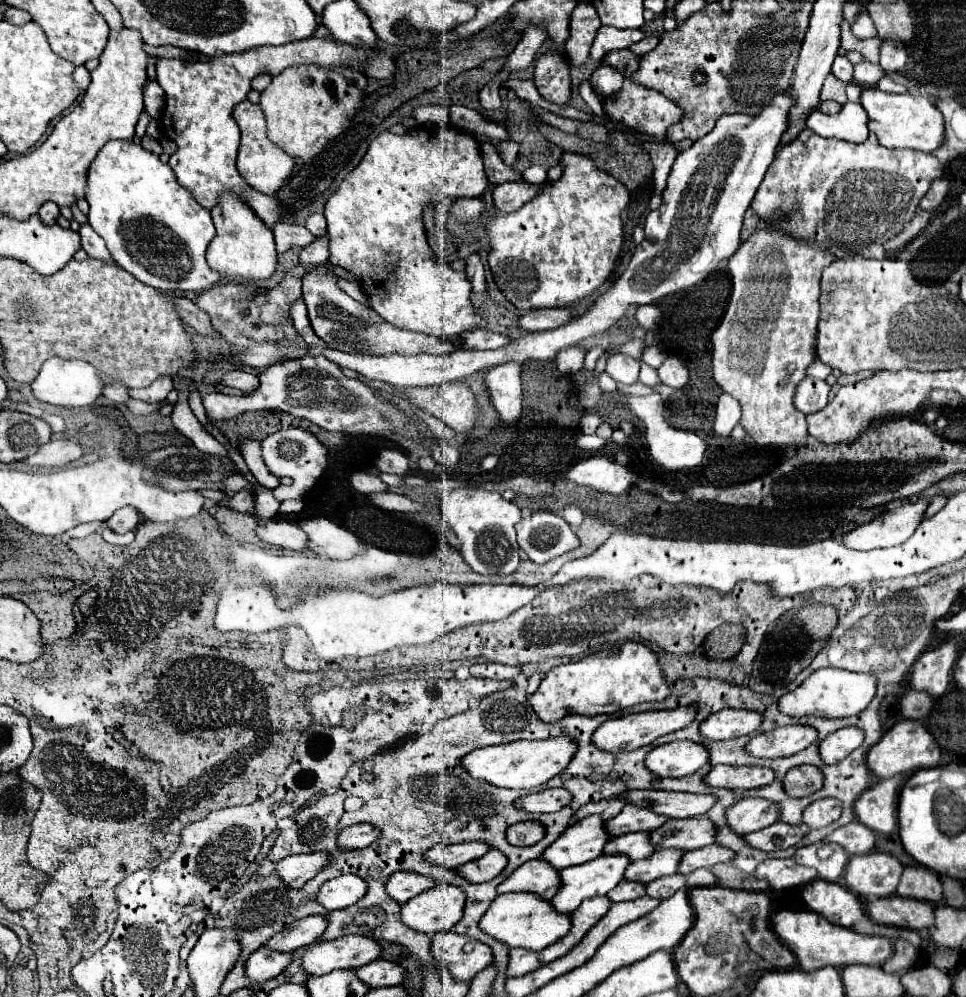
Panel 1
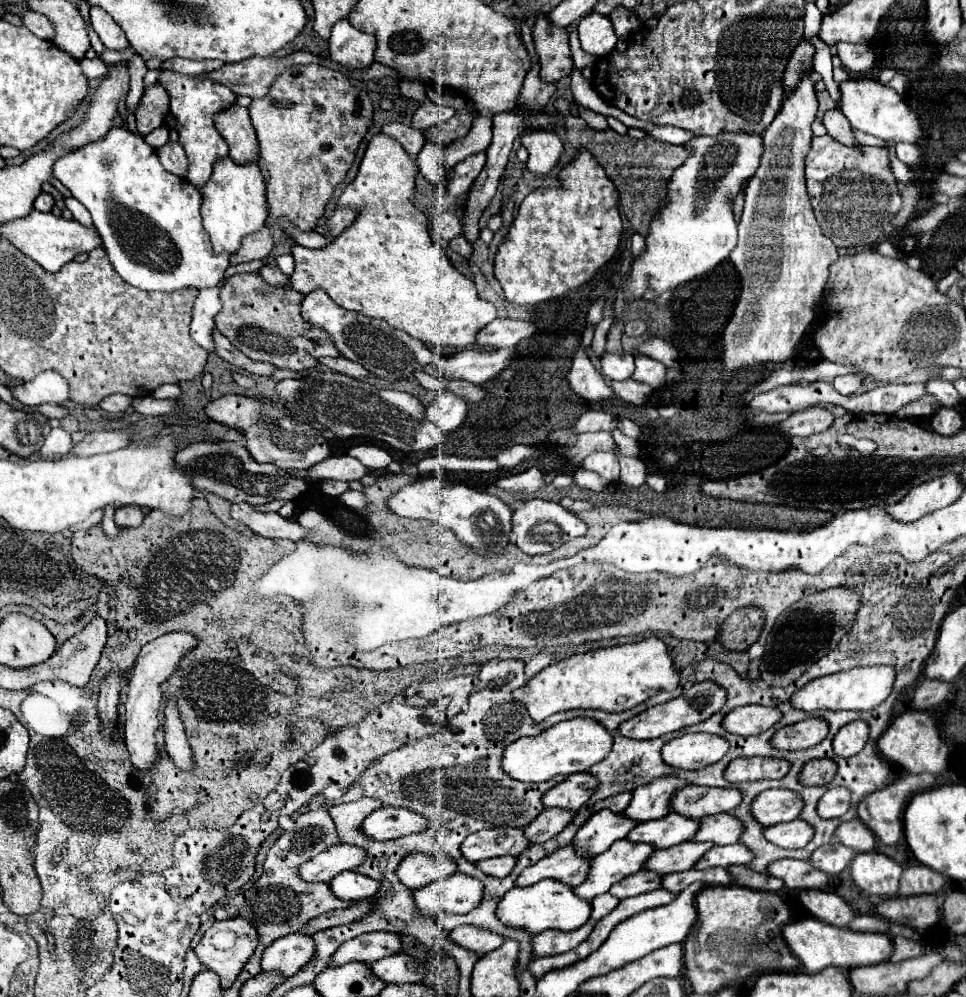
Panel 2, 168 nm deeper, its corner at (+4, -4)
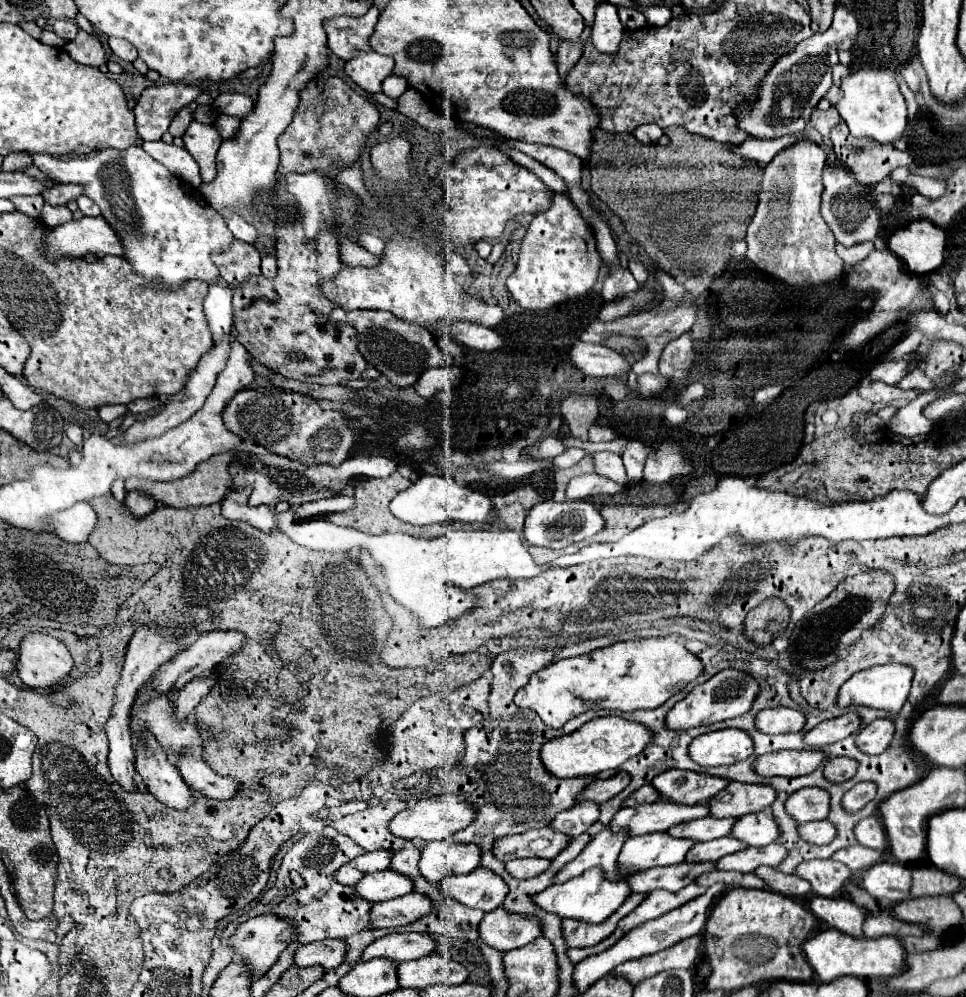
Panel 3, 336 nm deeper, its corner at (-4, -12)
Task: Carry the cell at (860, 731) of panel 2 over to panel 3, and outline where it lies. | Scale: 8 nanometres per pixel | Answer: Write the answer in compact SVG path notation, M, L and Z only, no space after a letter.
M878 718L870 724L866 724L856 734L856 744L866 754L882 754L894 736L894 722L888 718Z

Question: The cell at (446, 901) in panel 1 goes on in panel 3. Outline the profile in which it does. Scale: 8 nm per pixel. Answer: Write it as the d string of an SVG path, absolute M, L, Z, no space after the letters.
M478 866L476 872L468 872L464 876L448 876L440 886L446 896L484 912L502 906L508 894L508 884L498 874L482 866Z

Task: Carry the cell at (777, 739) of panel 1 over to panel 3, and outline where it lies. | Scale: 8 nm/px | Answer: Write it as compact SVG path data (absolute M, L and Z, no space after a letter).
M850 712L850 714L842 714L838 718L826 720L820 726L812 728L810 732L806 732L804 742L812 748L822 748L822 746L834 744L834 742L858 732L860 728L862 728L862 718L856 712Z

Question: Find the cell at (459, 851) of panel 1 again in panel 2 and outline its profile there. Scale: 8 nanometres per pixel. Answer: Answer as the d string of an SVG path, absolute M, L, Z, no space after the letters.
M492 828L492 830L480 830L476 834L470 834L462 846L460 852L466 860L478 862L486 858L496 856L518 856L528 848L528 840L524 838L520 828Z

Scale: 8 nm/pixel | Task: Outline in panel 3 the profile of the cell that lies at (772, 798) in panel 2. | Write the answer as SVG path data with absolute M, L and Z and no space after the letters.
M816 786L802 788L788 798L786 810L794 816L798 824L804 824L810 820L824 820L830 812L830 796L826 790Z

